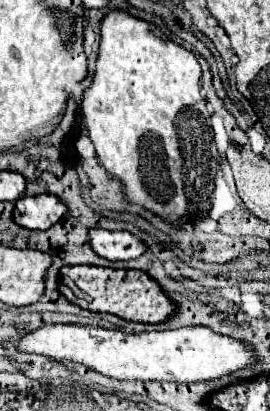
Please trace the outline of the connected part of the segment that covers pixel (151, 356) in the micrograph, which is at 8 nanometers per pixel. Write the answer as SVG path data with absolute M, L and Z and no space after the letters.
M44 325L16 343L18 351L44 355L56 361L82 363L88 369L112 379L140 379L140 381L210 381L224 373L238 371L254 363L250 345L218 335L208 327L184 327L172 331L122 333L118 329L84 327L84 325Z

